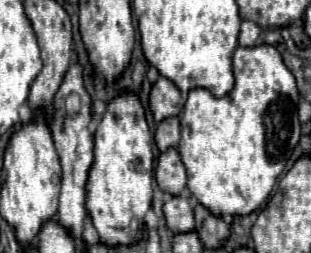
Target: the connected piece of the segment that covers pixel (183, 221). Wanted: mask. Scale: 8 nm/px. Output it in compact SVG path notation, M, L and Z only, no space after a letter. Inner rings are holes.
M169 196L165 206L165 220L171 232L189 232L195 228L193 222L193 208L191 208L191 200L185 196Z

